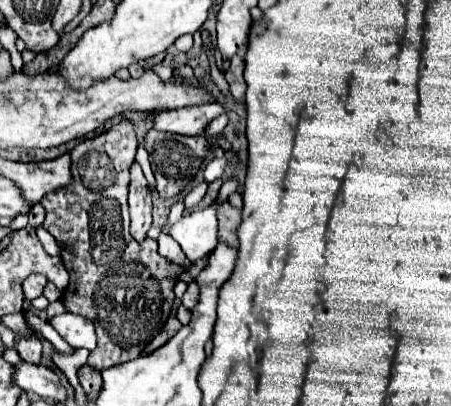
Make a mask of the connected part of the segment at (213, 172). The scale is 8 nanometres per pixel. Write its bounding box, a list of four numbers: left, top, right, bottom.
[204,158,226,184]

